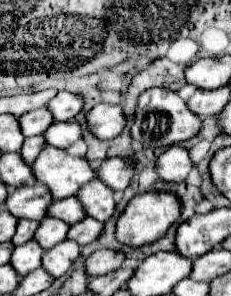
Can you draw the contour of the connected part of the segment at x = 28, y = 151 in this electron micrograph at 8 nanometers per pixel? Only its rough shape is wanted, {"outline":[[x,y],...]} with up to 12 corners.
{"outline":[[41,135],[23,141],[19,155],[31,165],[45,141]]}

